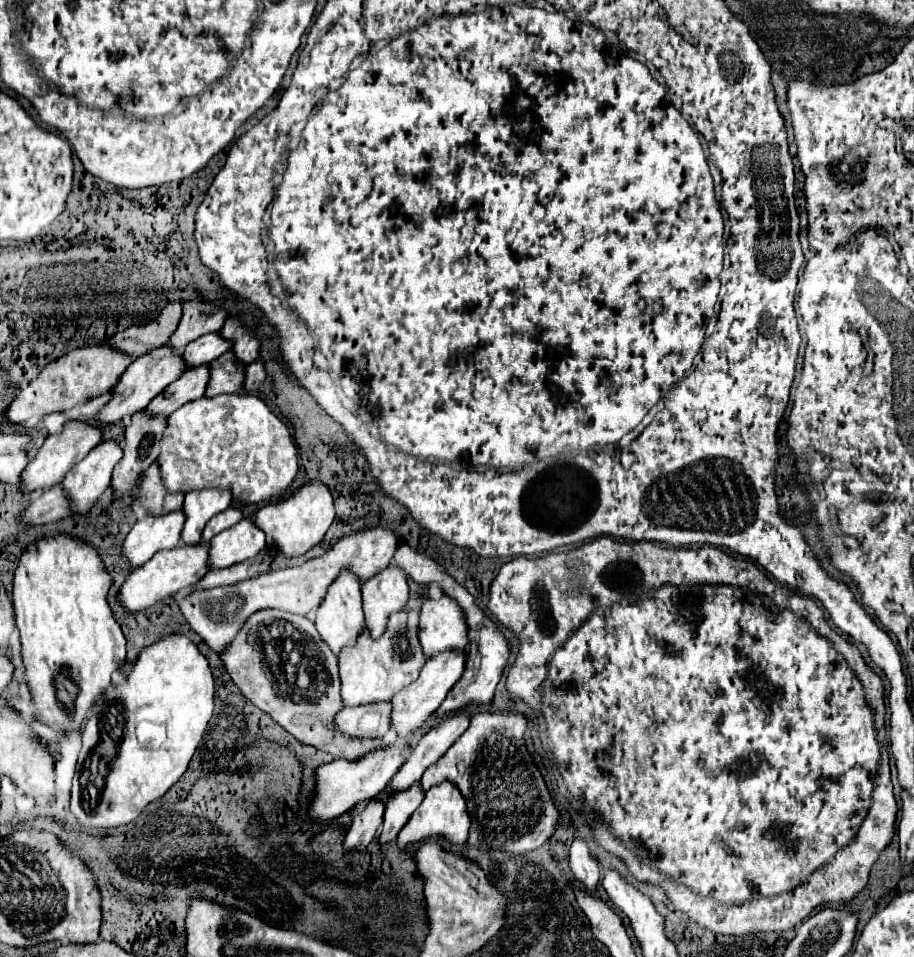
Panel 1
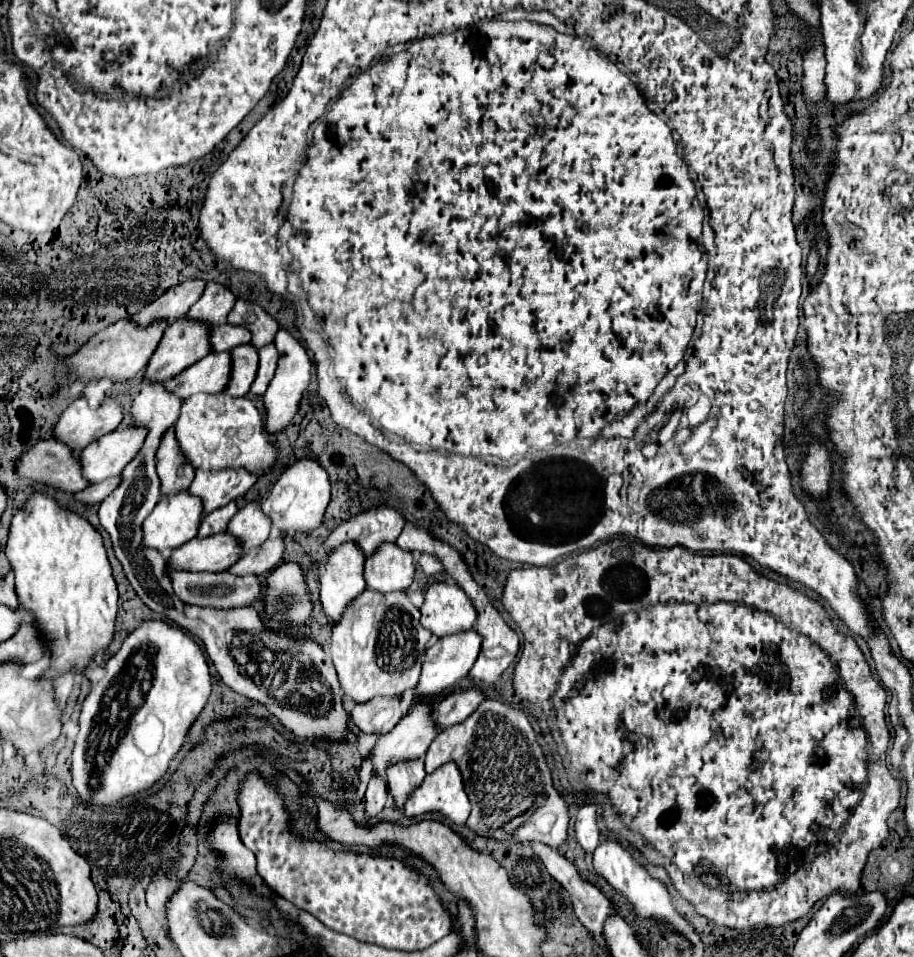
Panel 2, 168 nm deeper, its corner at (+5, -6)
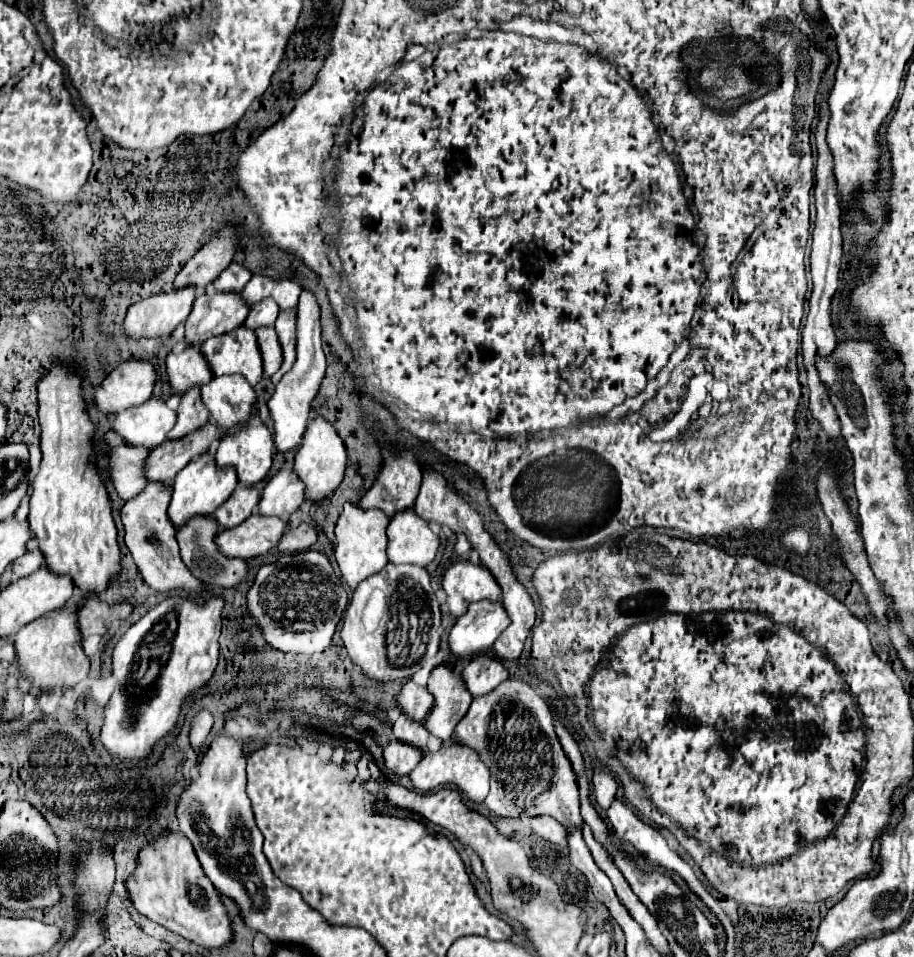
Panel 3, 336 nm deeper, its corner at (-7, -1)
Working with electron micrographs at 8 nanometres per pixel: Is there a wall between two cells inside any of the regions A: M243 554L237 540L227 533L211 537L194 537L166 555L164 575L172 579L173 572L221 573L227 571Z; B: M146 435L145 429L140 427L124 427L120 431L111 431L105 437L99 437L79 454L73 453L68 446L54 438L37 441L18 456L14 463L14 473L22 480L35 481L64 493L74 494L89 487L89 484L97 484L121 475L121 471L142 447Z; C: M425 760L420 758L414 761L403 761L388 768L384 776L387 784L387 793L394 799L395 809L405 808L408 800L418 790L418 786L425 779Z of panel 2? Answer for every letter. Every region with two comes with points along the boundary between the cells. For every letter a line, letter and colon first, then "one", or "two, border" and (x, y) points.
A: one
B: two, border (79, 454), (78, 467), (81, 477), (88, 484)
C: one

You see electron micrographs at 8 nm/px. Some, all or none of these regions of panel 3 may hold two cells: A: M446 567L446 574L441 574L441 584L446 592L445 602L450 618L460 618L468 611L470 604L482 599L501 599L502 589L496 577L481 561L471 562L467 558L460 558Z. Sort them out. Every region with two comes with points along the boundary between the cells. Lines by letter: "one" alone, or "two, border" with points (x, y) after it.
A: one

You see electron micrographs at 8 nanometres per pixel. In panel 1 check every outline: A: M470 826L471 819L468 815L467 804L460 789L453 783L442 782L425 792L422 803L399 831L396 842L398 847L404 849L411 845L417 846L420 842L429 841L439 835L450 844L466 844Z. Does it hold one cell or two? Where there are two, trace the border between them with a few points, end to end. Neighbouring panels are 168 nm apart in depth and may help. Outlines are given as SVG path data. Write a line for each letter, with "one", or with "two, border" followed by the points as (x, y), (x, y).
A: one

